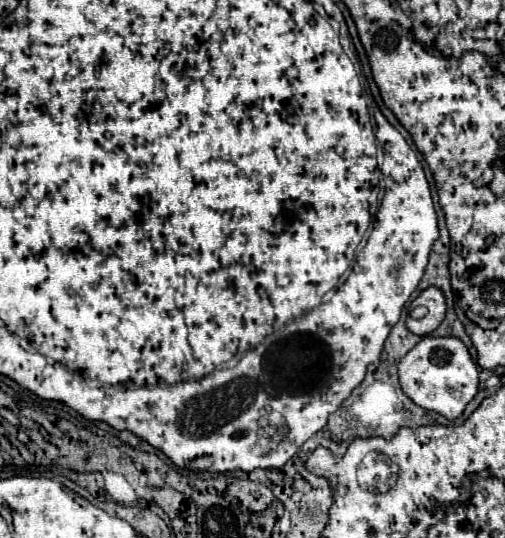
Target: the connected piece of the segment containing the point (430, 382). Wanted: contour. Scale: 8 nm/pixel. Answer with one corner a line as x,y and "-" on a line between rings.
421,337
421,341
401,359
399,381
403,393
411,401
447,419
459,417
479,389
477,365
473,363
465,343
457,337

